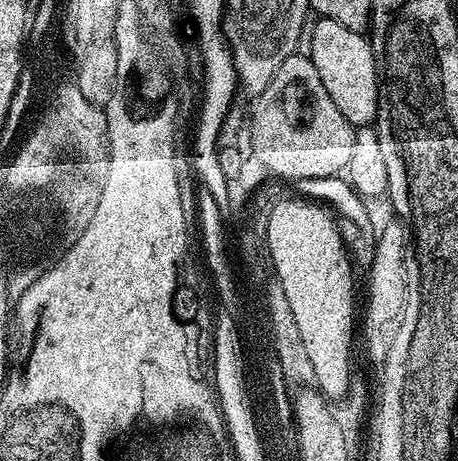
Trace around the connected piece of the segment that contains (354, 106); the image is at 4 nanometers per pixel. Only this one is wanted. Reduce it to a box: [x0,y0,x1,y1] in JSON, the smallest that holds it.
[307,20,377,126]

